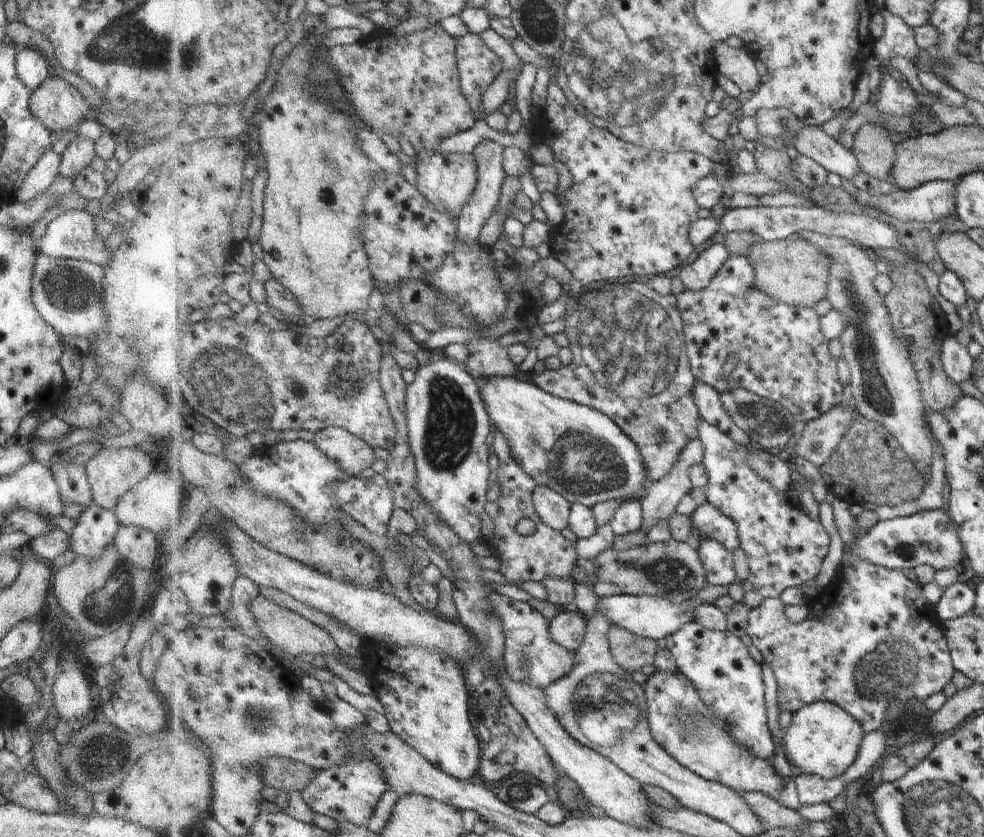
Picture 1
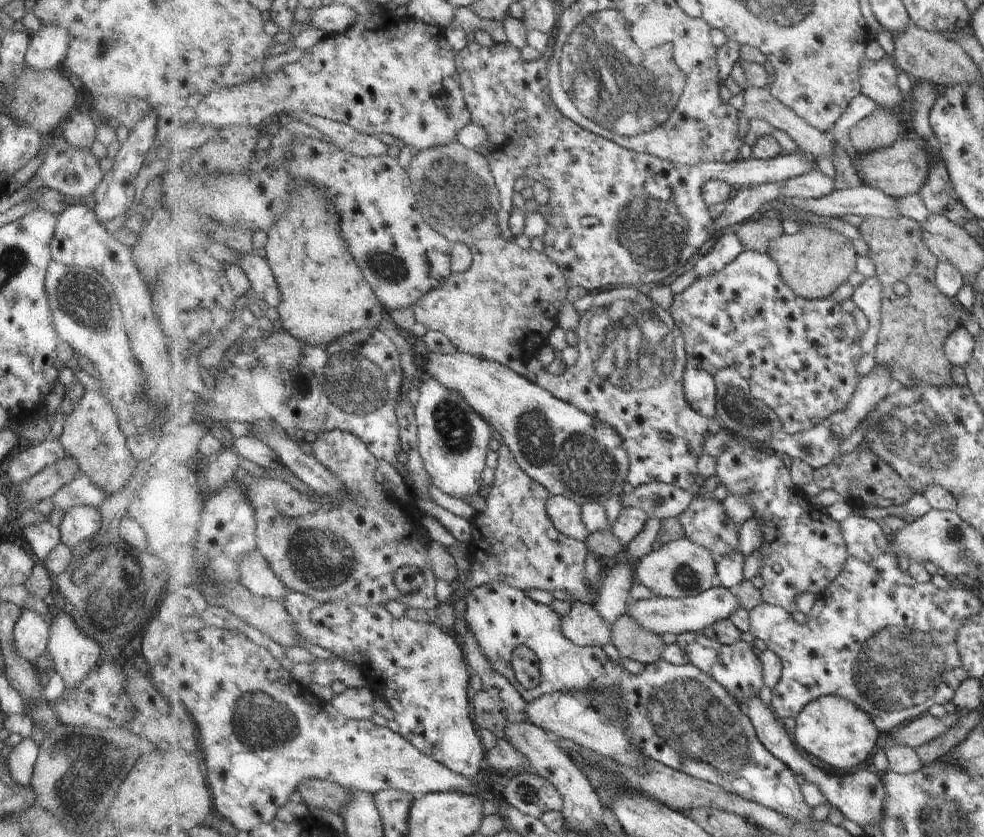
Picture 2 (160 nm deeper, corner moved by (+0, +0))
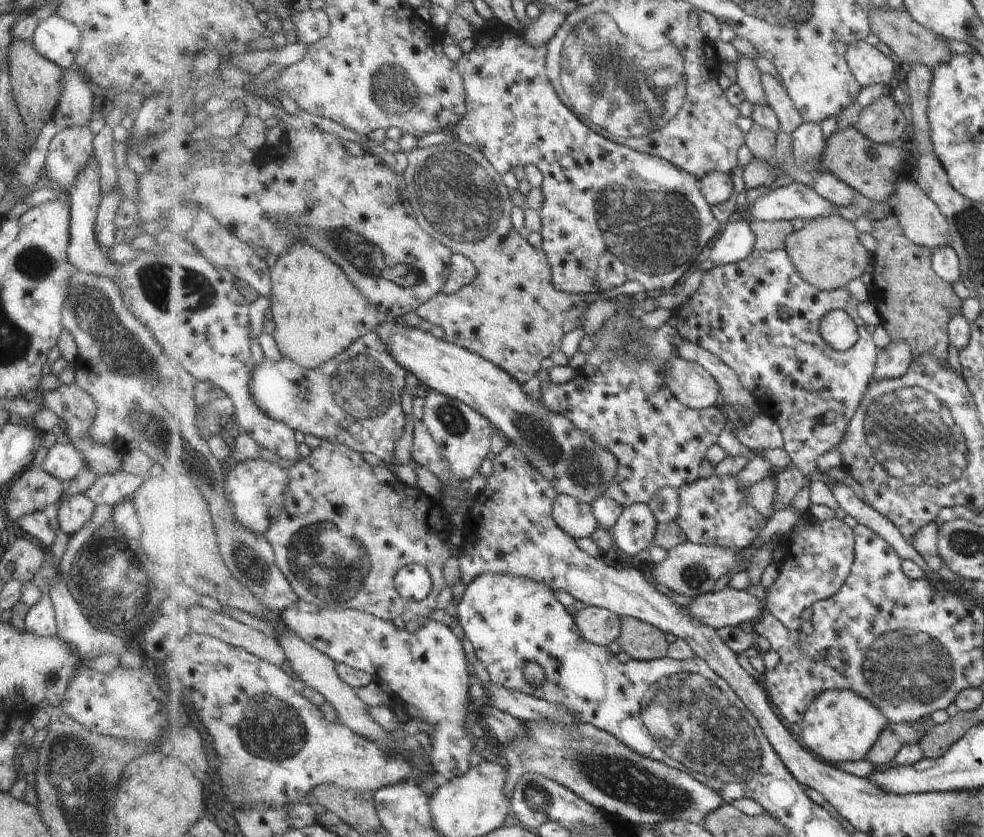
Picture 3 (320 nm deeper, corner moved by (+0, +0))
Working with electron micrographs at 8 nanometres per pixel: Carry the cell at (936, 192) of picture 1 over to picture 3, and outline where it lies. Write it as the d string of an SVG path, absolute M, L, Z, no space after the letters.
M799 179L785 187L763 194L751 211L748 219L768 221L790 221L804 219L806 222L829 218L837 213L833 202L822 198L811 188L805 186L805 179Z

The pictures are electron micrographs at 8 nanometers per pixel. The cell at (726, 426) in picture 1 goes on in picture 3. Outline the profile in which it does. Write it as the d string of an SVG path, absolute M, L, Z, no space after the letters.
M677 357L667 366L669 388L688 408L703 410L721 405L721 386L703 366Z

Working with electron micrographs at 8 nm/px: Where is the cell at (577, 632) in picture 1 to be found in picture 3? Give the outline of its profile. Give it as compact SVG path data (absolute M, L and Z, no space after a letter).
M586 607L576 612L574 620L577 630L588 642L609 646L621 637L621 620L611 610L599 607Z

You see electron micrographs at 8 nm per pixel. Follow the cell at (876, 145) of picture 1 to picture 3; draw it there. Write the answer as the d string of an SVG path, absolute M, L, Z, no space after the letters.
M888 92L860 112L855 126L859 132L877 143L891 143L910 136L911 120L904 107L893 100Z

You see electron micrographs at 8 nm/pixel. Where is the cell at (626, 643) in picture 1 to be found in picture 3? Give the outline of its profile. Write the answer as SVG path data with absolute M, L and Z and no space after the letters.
M621 617L621 637L617 644L630 659L651 661L668 657L669 642L665 632L643 620Z

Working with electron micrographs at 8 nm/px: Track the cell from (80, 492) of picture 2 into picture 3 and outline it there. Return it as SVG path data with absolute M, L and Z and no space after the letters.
M125 470L111 474L98 475L92 484L82 493L94 505L115 505L123 496L131 496L135 490L143 487L146 478L127 474Z

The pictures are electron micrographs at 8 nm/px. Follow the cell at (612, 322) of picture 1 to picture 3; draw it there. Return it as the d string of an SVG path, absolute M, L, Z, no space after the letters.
M622 311L604 320L603 324L590 336L594 347L586 354L587 363L576 371L573 380L566 384L556 384L550 379L541 381L542 400L553 412L567 416L577 428L589 432L597 444L609 448L621 462L617 481L629 502L648 504L661 488L681 489L700 480L699 466L706 460L708 451L720 440L721 432L725 431L729 421L720 406L693 410L683 405L669 388L668 377L665 376L667 366L680 356L679 346L683 346L678 329L666 323L657 334L647 337L641 331L642 325L634 325L634 318Z

